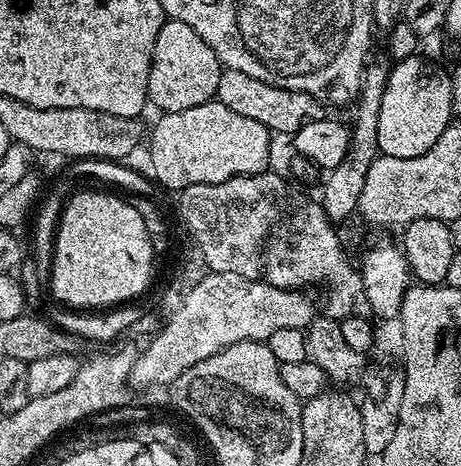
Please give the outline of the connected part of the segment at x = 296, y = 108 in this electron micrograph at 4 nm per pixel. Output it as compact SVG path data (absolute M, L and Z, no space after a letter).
M223 68L220 75L216 99L224 107L236 111L236 115L248 115L248 119L264 123L266 129L274 135L278 133L293 135L308 123L328 117L327 106L310 93L264 83L264 79L252 79L252 75L244 75L244 71L232 71L228 68Z

